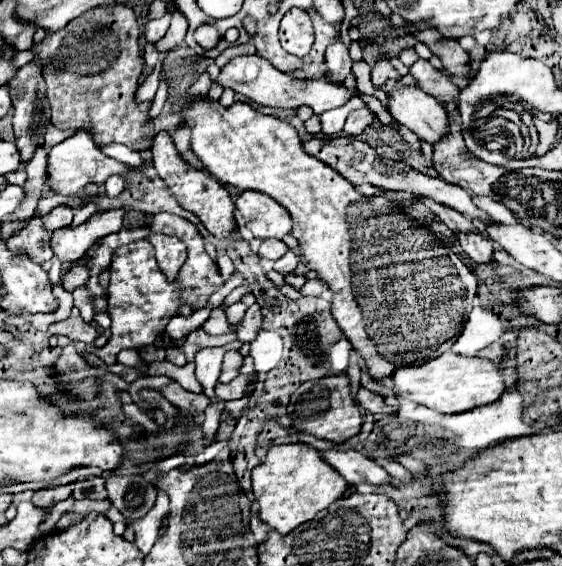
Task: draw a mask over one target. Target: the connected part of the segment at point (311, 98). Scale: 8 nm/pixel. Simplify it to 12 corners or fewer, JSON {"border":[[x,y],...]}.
{"border":[[240,55],[218,81],[258,105],[314,113],[358,89],[296,81],[260,55]]}

